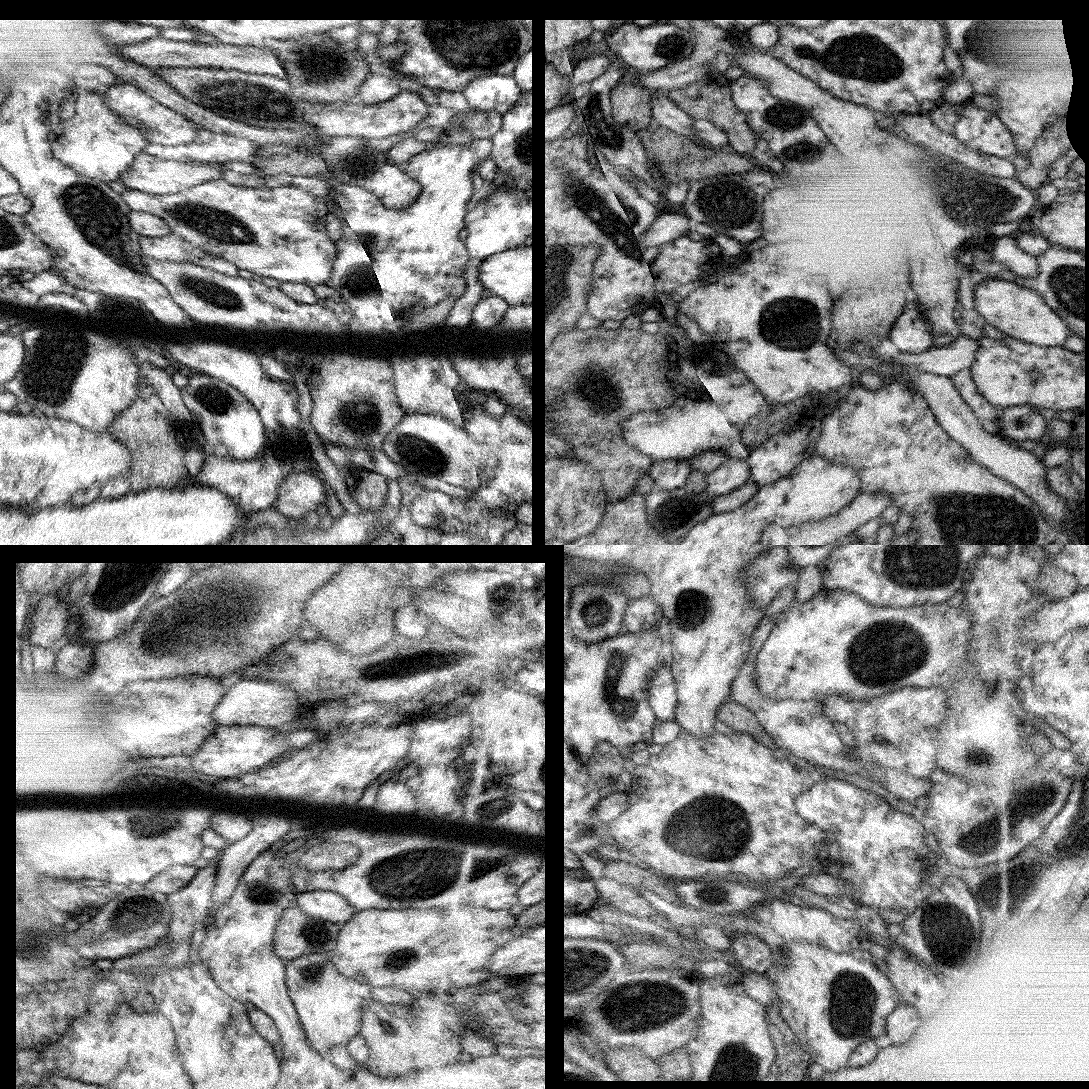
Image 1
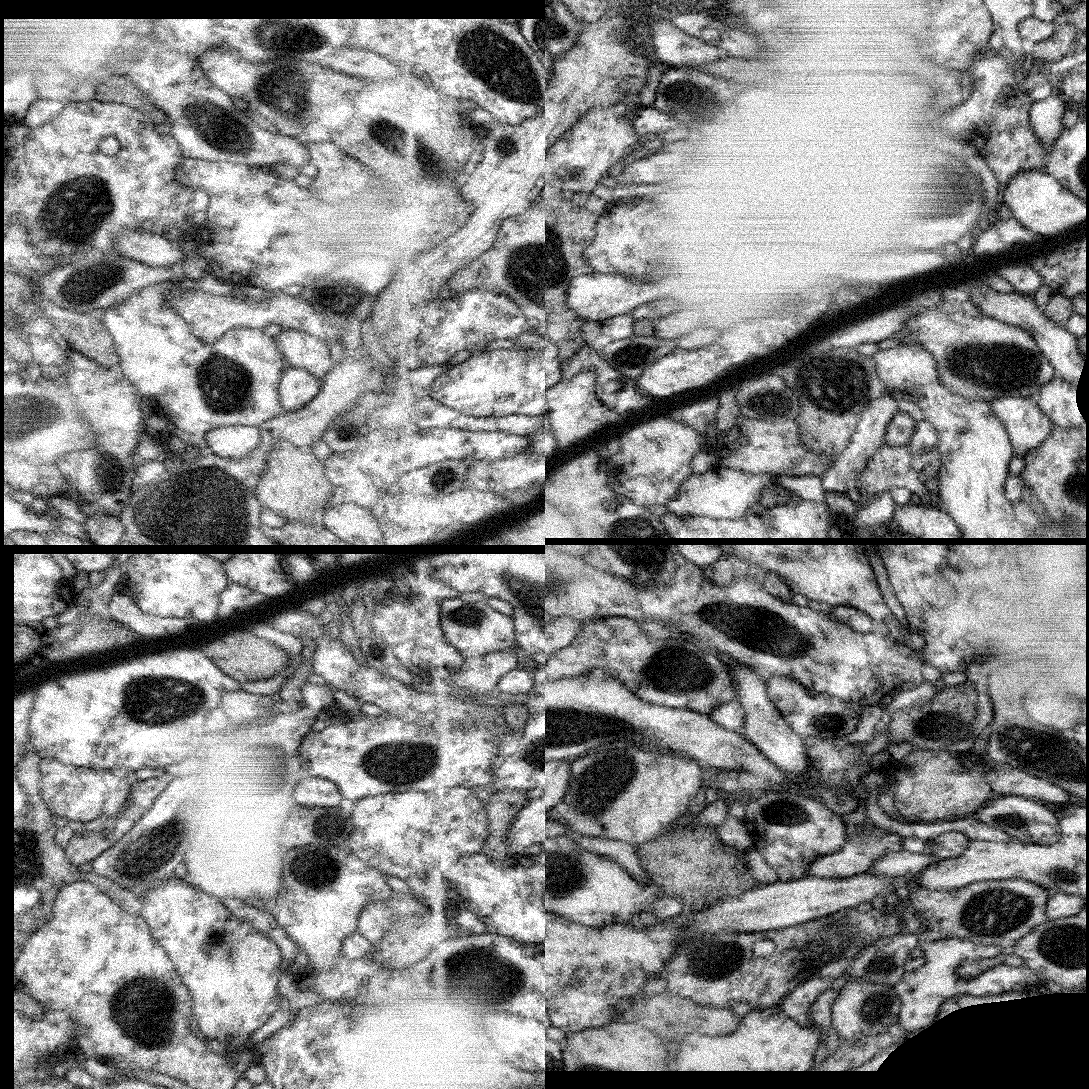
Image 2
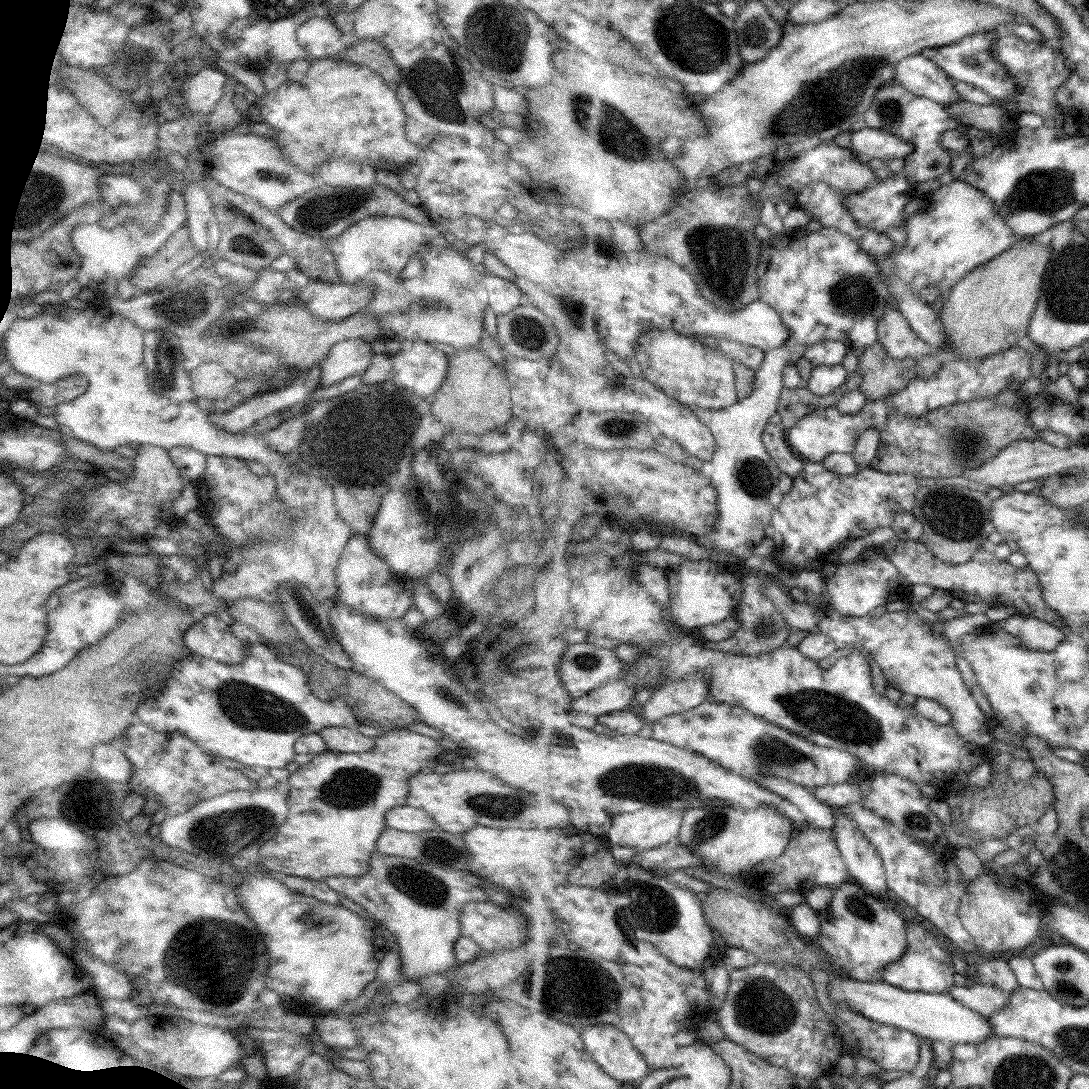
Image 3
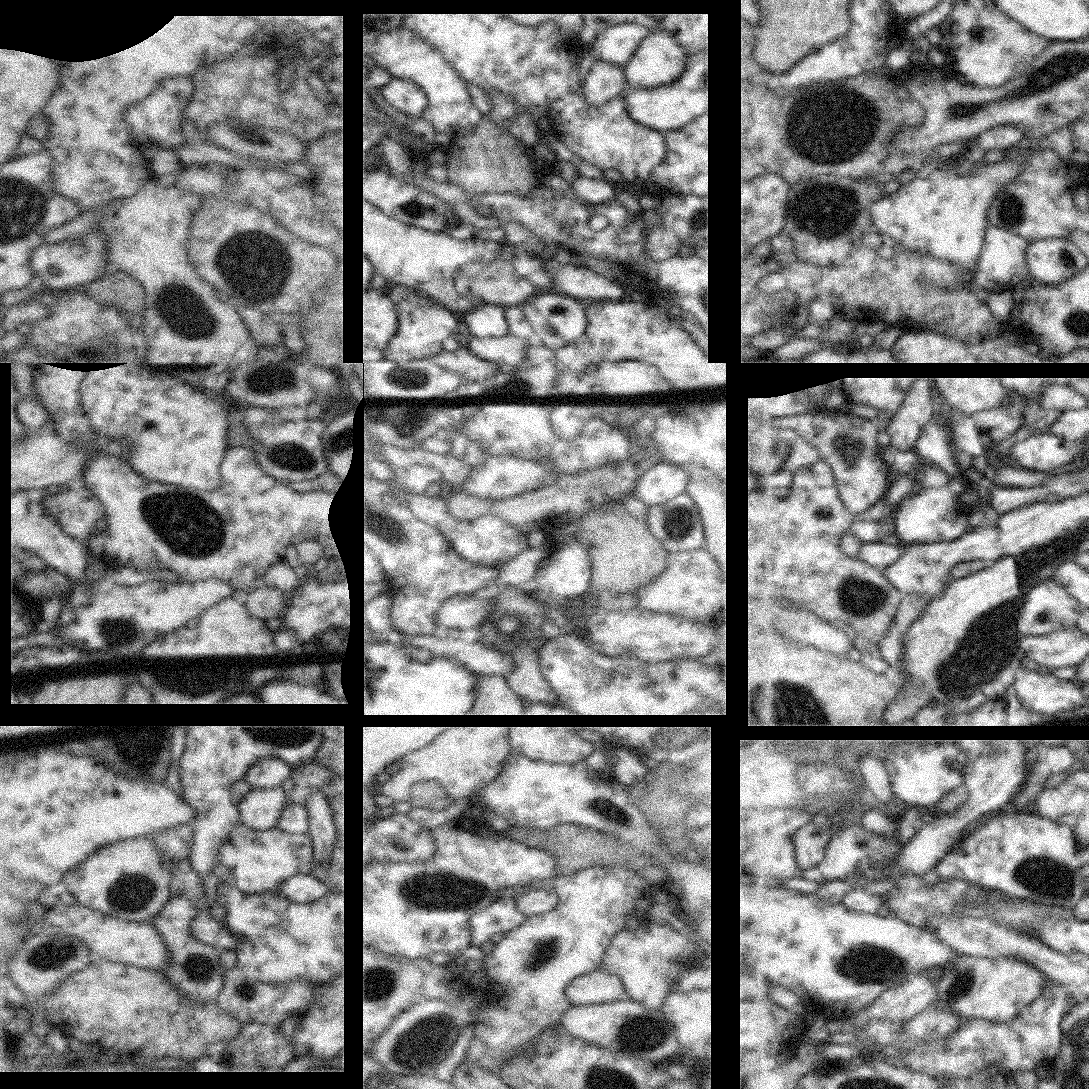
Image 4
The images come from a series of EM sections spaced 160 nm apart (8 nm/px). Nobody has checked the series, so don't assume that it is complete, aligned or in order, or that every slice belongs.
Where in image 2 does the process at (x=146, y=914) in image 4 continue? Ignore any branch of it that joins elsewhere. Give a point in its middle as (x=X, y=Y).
(x=489, y=384)

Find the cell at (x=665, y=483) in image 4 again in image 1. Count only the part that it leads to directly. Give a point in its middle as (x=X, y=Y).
(x=902, y=1025)

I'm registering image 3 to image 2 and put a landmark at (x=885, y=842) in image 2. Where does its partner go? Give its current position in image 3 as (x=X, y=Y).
(x=936, y=964)

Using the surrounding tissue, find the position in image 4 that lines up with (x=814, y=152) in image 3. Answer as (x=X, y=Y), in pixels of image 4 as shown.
(x=985, y=708)

